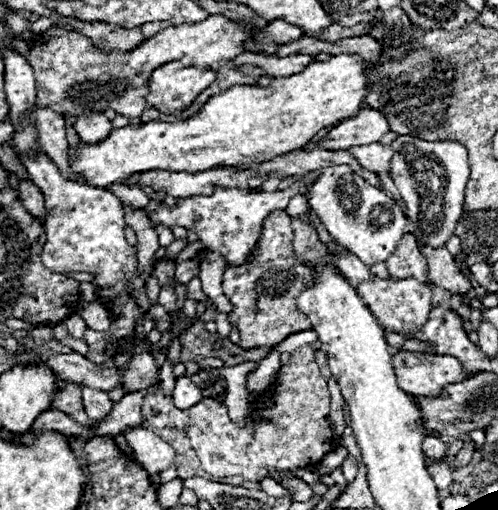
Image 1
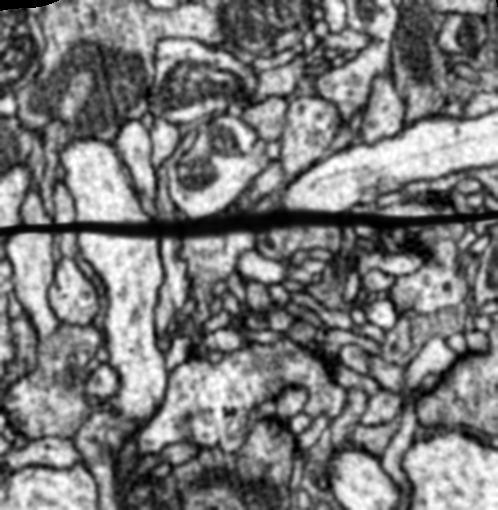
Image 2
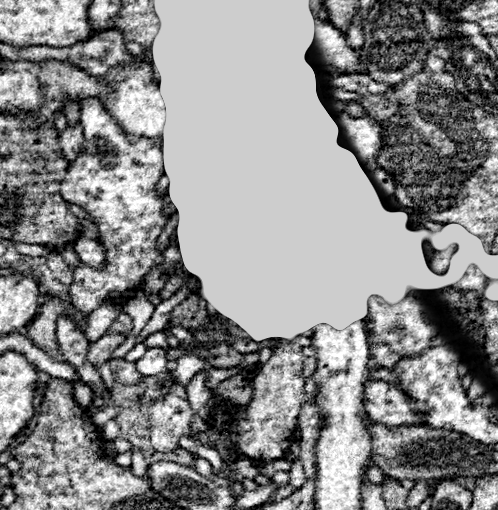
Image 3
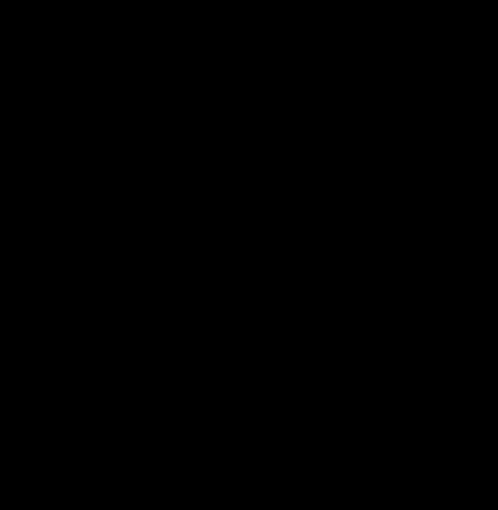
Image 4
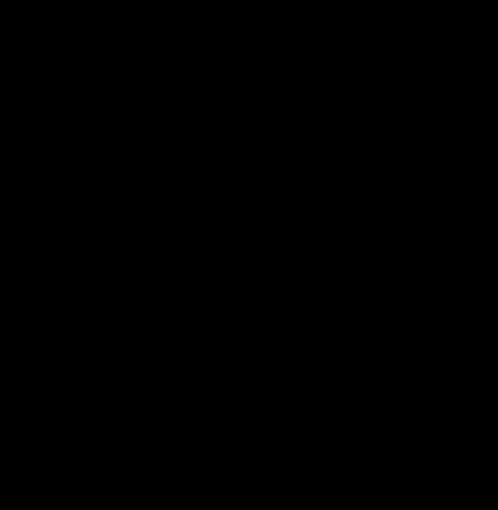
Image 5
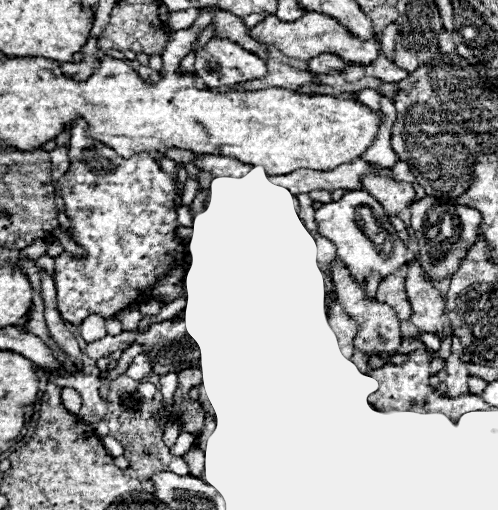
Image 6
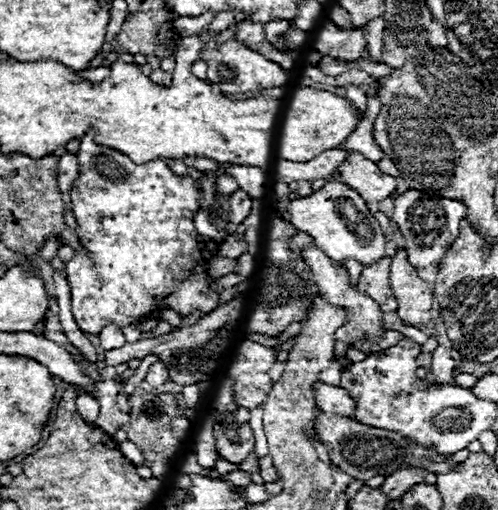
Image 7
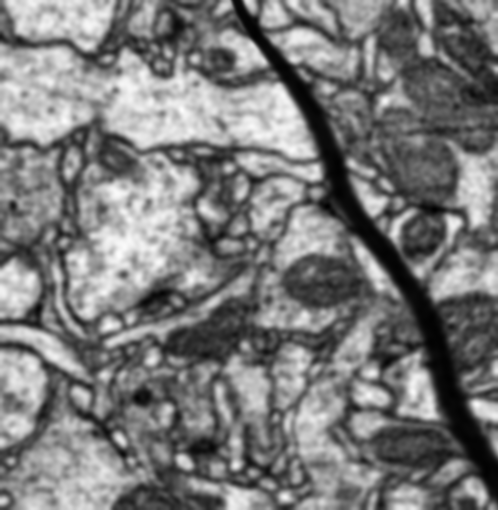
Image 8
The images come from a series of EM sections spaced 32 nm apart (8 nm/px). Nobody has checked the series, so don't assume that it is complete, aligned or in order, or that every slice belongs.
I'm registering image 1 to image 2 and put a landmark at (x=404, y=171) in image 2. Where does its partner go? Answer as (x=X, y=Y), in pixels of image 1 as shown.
(x=361, y=399)

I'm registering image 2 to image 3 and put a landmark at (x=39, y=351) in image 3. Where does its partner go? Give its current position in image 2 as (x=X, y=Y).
(x=395, y=437)

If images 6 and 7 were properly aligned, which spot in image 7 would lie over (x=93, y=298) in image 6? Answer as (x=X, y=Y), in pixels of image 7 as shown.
(x=109, y=305)

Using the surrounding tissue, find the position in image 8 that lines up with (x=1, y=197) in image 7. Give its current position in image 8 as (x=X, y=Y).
(x=4, y=189)

